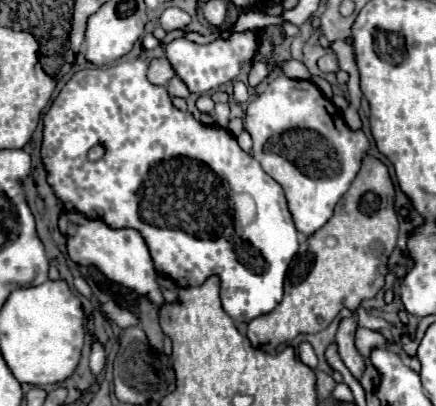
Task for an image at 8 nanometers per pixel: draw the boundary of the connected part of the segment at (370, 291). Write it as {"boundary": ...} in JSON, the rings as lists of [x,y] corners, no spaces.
{"boundary":[[[366,155],[362,159],[362,167],[356,179],[338,201],[334,215],[328,219],[328,223],[322,229],[318,229],[314,235],[310,235],[304,243],[300,243],[300,249],[294,255],[288,271],[282,303],[274,311],[250,321],[248,339],[254,347],[274,353],[280,343],[292,341],[300,333],[318,333],[326,329],[332,323],[332,319],[340,313],[342,307],[354,311],[364,299],[372,299],[380,291],[380,287],[384,285],[384,275],[388,271],[386,263],[396,247],[396,237],[398,237],[398,215],[394,209],[394,197],[396,191],[390,181],[388,167],[380,159]]]}

